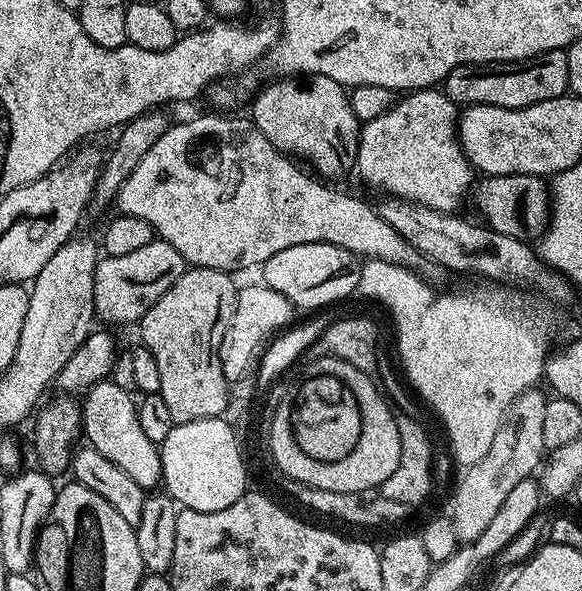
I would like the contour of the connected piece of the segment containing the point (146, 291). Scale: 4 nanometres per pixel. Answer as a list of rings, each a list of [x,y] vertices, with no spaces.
[[[155,238],[133,254],[103,255],[94,271],[94,315],[106,324],[137,325],[142,315],[186,272],[186,259],[167,240]]]

